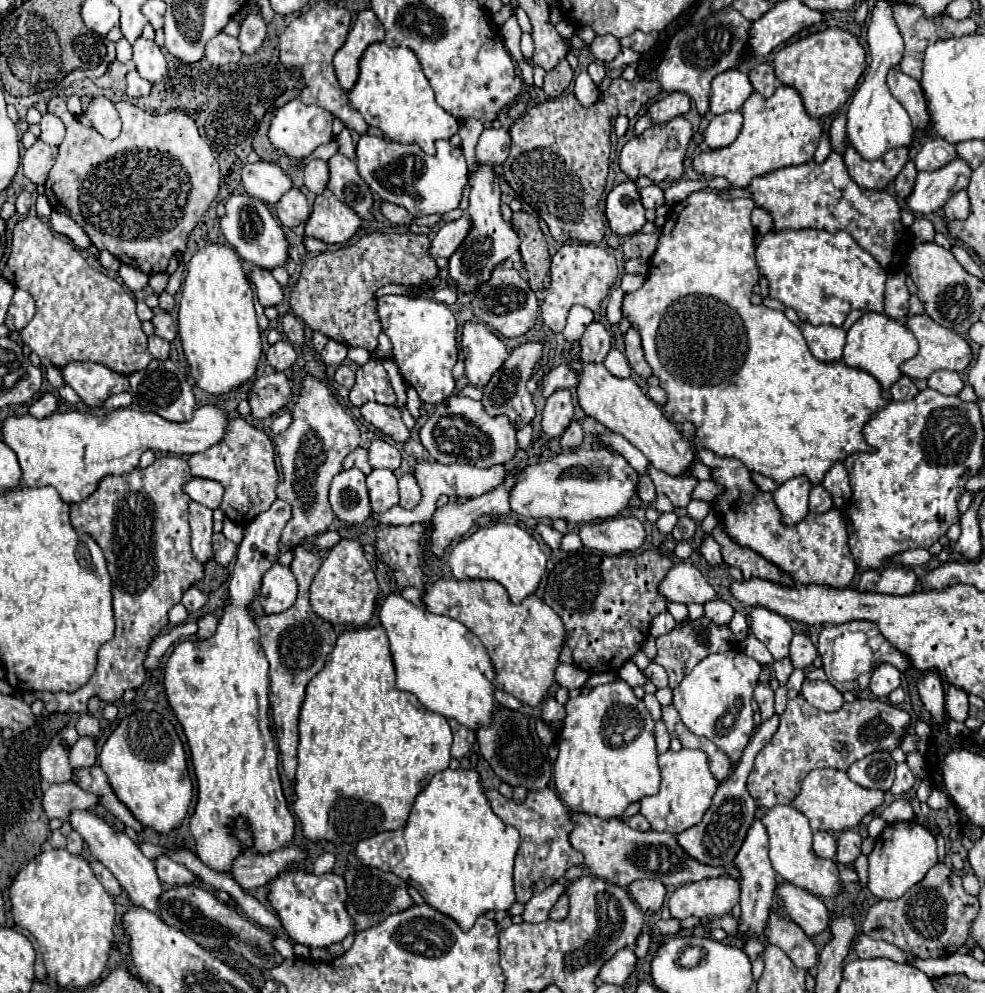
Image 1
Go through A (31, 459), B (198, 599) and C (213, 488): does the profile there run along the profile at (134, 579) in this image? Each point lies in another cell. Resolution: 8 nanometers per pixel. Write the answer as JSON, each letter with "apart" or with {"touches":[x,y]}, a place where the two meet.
{"A":{"touches":[99,481]},"B":{"touches":[185,591]},"C":{"touches":[184,491]}}

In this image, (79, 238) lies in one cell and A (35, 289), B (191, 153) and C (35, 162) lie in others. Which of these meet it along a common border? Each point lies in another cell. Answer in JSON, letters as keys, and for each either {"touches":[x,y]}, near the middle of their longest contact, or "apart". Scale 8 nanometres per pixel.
{"A":{"touches":[77,247]},"B":{"touches":[76,222]},"C":"apart"}

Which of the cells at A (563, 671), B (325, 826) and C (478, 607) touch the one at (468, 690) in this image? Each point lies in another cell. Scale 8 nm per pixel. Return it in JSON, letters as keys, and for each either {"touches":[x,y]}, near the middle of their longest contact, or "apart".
{"A":"apart","B":{"touches":[403,690]},"C":{"touches":[471,633]}}

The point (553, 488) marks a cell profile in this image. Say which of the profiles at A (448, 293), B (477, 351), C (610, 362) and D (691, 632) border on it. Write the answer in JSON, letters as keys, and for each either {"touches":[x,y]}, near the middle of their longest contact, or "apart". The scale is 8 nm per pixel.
{"A":"apart","B":"apart","C":"apart","D":"apart"}

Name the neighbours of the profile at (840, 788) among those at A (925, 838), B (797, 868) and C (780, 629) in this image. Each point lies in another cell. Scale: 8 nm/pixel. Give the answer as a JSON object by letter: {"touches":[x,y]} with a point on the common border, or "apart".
{"A":"apart","B":{"touches":[803,815]},"C":"apart"}

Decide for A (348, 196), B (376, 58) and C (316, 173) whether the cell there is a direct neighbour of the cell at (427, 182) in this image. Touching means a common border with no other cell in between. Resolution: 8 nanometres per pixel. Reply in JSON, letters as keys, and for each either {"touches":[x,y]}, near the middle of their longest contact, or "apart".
{"A":{"touches":[362,178]},"B":{"touches":[418,145]},"C":"apart"}

